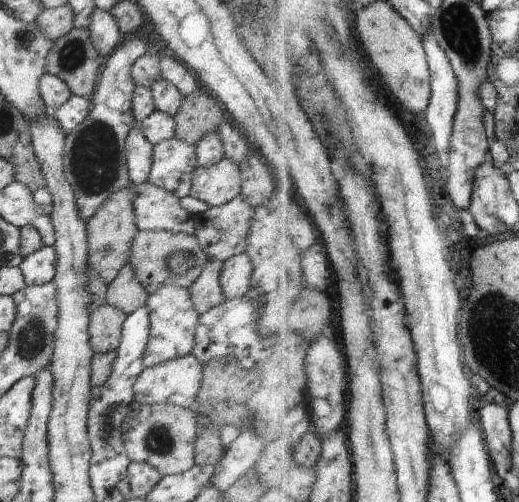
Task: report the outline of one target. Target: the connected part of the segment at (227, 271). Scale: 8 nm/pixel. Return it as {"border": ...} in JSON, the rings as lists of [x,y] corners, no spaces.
{"border":[[[246,253],[230,257],[223,262],[219,283],[227,300],[246,295],[252,273],[253,266]]]}

